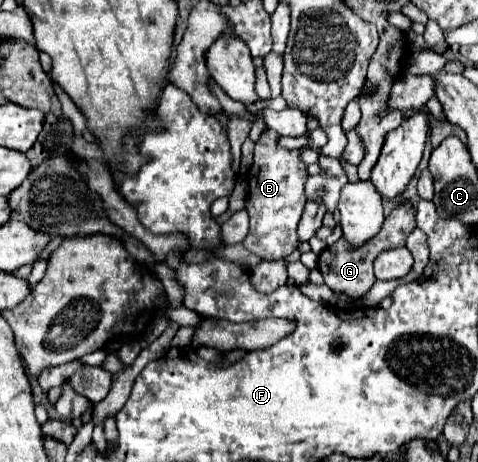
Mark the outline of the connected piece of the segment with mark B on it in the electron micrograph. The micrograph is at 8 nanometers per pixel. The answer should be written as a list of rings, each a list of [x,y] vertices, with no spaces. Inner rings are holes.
[[[264,129],[254,147],[254,163],[248,173],[248,203],[250,233],[244,239],[248,251],[262,259],[276,261],[288,257],[298,247],[297,227],[307,202],[305,183],[308,171],[300,161],[298,151],[286,151],[278,145],[280,135]]]

